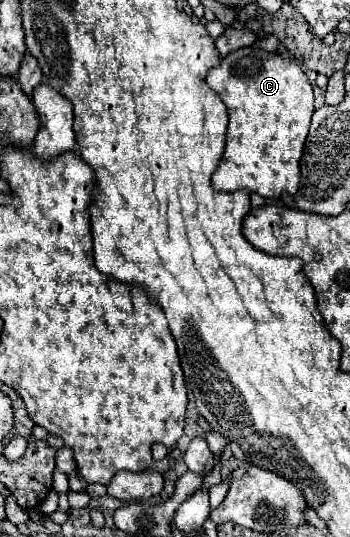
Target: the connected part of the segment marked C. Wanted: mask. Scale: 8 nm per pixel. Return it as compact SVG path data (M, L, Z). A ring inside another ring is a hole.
M245 47L229 53L221 63L207 73L207 85L223 99L229 113L227 145L213 173L213 187L217 191L237 191L247 189L259 193L265 199L279 199L283 193L297 193L299 189L299 159L303 155L303 145L309 133L313 107L313 85L295 61L283 59L277 53L267 53L263 49Z

